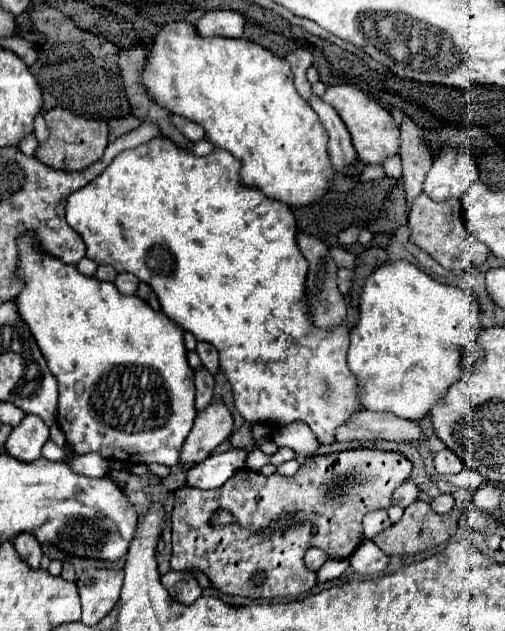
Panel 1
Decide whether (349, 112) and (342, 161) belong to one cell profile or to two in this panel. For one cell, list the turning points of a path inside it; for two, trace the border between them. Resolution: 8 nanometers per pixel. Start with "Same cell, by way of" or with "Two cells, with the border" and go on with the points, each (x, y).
Two cells, with the border (323, 97), (328, 104), (331, 104), (338, 111), (340, 118), (348, 127), (352, 137), (352, 144), (357, 152), (357, 159)

